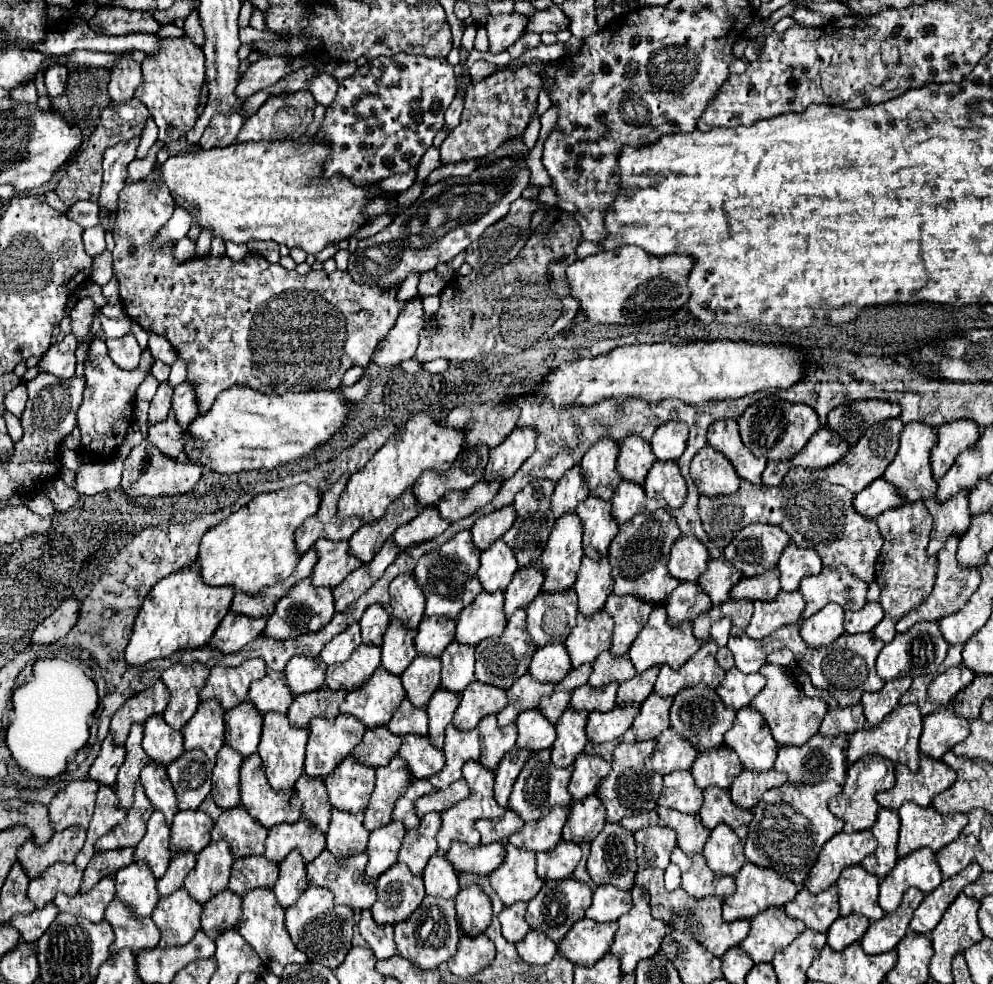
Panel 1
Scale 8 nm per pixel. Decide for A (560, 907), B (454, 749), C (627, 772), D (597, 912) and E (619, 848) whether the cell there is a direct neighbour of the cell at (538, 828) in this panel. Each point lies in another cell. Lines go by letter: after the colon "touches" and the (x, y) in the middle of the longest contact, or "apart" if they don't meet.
A: apart
B: apart
C: apart
D: apart
E: apart

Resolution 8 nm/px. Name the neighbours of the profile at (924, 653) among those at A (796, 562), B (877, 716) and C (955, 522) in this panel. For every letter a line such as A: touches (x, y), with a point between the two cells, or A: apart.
A: apart
B: touches (897, 678)
C: apart

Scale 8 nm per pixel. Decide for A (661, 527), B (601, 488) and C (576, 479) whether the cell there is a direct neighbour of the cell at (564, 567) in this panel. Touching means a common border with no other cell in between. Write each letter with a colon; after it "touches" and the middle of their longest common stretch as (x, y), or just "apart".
A: apart
B: apart
C: touches (564, 515)

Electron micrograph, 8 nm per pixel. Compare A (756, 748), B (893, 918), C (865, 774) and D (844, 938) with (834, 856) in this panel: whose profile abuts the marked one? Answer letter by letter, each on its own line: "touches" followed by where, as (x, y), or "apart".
A: apart
B: apart
C: touches (857, 831)
D: apart

